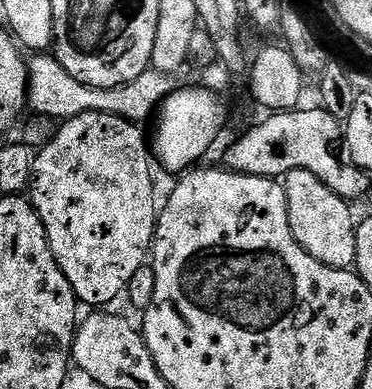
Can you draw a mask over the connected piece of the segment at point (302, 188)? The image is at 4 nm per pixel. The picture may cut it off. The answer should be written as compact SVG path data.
M307 171L288 173L284 176L284 186L288 205L288 221L298 244L309 255L316 257L316 261L320 261L324 265L335 267L341 271L353 268L356 261L356 218L354 219L353 213L350 212L351 204L336 193L332 193L332 189L328 189L328 185L324 185L324 181L320 181L320 177L312 177L312 173Z

